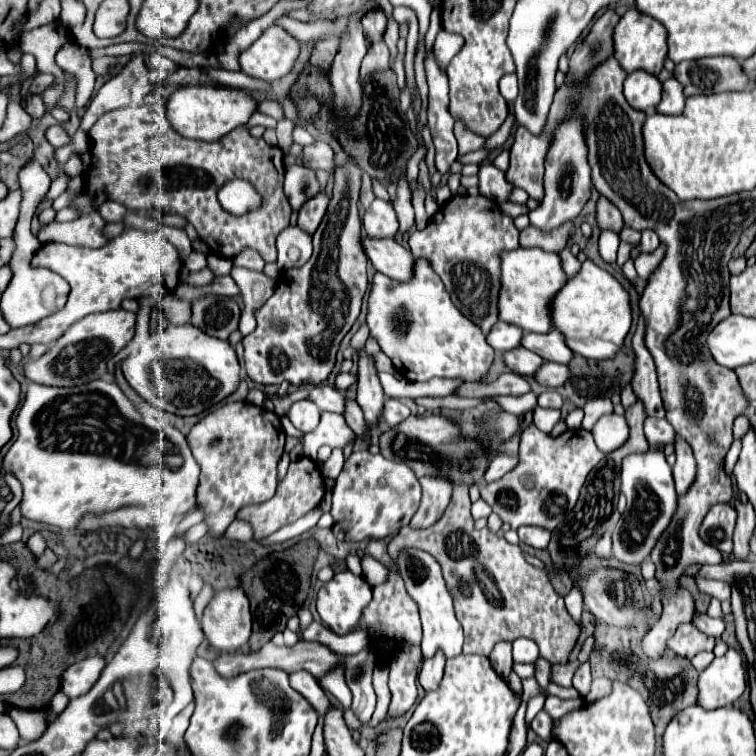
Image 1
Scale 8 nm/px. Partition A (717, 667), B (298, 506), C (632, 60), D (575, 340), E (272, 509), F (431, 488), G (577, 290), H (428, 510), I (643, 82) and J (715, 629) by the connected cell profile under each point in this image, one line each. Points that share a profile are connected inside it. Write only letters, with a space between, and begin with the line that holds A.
A
B E
C
D G
F H
I
J

